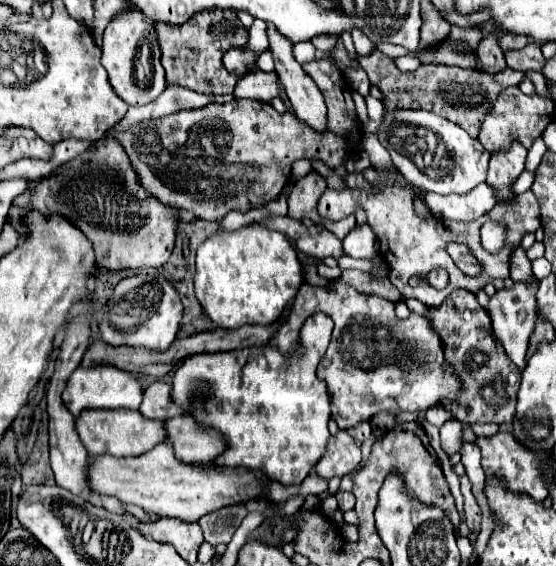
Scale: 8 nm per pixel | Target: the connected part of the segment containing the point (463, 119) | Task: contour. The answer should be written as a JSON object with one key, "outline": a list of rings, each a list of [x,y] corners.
{"outline":[[[422,64],[416,72],[400,74],[394,80],[390,76],[386,76],[386,78],[378,80],[376,86],[382,90],[384,106],[388,110],[390,108],[430,110],[434,114],[440,114],[440,116],[452,120],[454,124],[464,128],[472,138],[478,138],[480,124],[482,124],[486,112],[490,112],[498,94],[508,86],[518,86],[522,78],[524,78],[524,74],[514,72],[510,68],[492,76],[492,74],[484,74],[478,70],[464,70],[464,68],[456,68],[456,66]]]}

